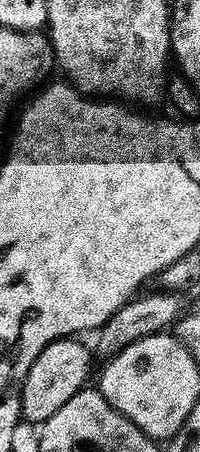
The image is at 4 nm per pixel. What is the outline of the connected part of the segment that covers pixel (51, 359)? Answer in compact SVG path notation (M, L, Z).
M62 337L58 340L52 341L48 346L44 348L37 355L37 358L32 362L32 366L29 367L28 377L25 378L25 382L22 384L21 392L21 417L32 424L40 426L44 421L47 421L52 414L56 414L57 410L60 410L64 406L65 402L68 402L69 398L72 398L72 394L76 394L85 384L88 374L90 372L90 364L92 358L86 345L82 344L81 339L75 337Z

